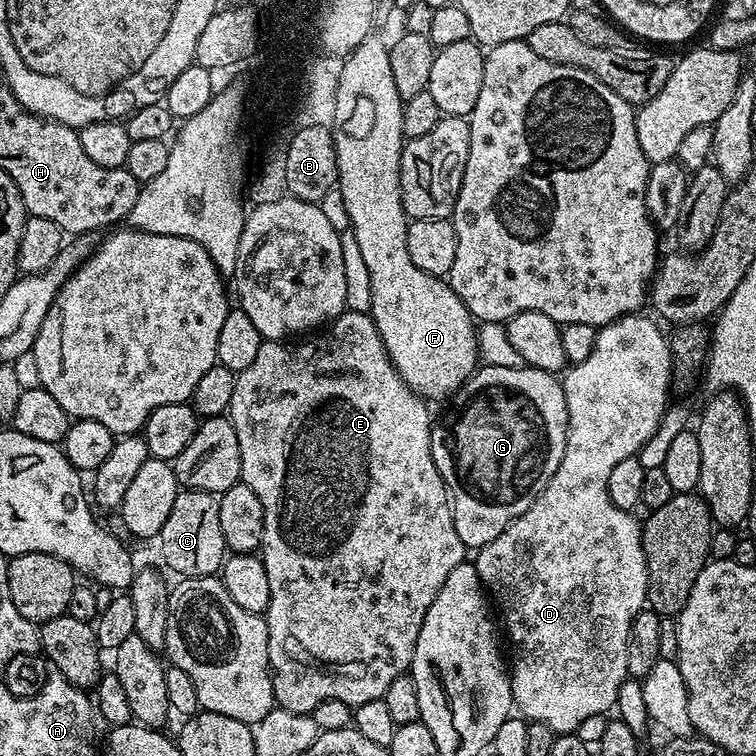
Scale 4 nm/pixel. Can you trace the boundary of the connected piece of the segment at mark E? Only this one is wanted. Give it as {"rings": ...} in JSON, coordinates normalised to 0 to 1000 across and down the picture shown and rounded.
{"rings":[[[456,410],[429,438],[418,442],[425,444],[397,447],[390,452],[349,450],[341,458],[336,479],[331,479],[325,489],[312,493],[310,526],[304,526],[299,546],[310,563],[310,574],[315,574],[317,634],[331,643],[331,648],[336,648],[336,653],[341,653],[341,664],[347,664],[349,671],[347,742],[357,775],[352,819],[360,918],[369,935],[409,944],[433,926],[470,934],[479,929],[508,925],[516,902],[544,885],[548,854],[553,854],[553,839],[558,835],[558,821],[563,817],[563,807],[574,802],[574,791],[579,791],[585,770],[590,770],[601,749],[615,745],[616,741],[614,718],[611,712],[606,712],[606,701],[601,701],[593,646],[571,604],[574,554],[566,546],[567,536],[562,525],[554,524],[526,495],[488,414]]]}

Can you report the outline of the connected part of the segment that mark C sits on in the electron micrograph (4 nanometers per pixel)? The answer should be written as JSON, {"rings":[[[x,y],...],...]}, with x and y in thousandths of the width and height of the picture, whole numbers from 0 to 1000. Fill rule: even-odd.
{"rings":[[[234,649],[209,718],[218,743],[234,757],[234,763],[286,762],[299,739],[290,660],[279,651]]]}

